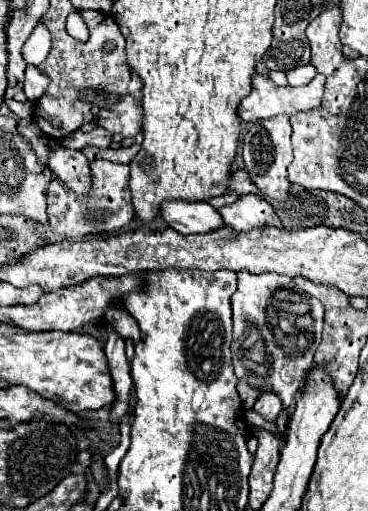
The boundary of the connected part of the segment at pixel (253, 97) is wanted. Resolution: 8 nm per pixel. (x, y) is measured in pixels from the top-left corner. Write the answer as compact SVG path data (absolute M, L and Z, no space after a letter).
M255 74L253 76L253 90L247 98L243 98L239 102L239 118L245 120L245 122L253 122L253 120L267 120L267 118L273 118L277 114L295 114L295 112L307 112L307 110L313 110L313 108L319 108L321 106L321 98L323 98L323 84L325 84L325 76L323 74L317 74L309 84L305 86L299 86L299 88L291 88L291 86L279 86L275 84L271 78L267 76L261 76L261 74Z

